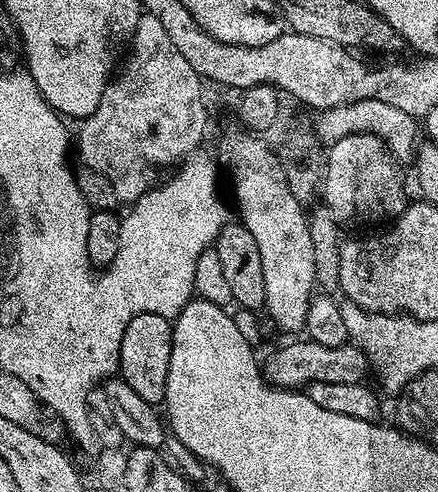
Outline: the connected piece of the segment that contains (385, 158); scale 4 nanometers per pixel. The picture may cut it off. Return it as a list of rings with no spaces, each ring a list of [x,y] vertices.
[[[354,133],[353,135],[345,135],[345,139],[341,139],[340,141],[330,142],[328,149],[325,153],[325,168],[323,171],[321,186],[321,199],[323,197],[324,203],[327,204],[327,207],[325,207],[326,212],[330,214],[335,221],[339,223],[344,223],[344,221],[383,221],[382,223],[387,223],[398,217],[399,214],[407,208],[409,201],[408,198],[403,198],[403,177],[401,174],[399,174],[400,166],[397,164],[395,158],[392,157],[391,152],[389,152],[387,148],[383,146],[383,141],[381,139],[377,139],[368,133]]]

